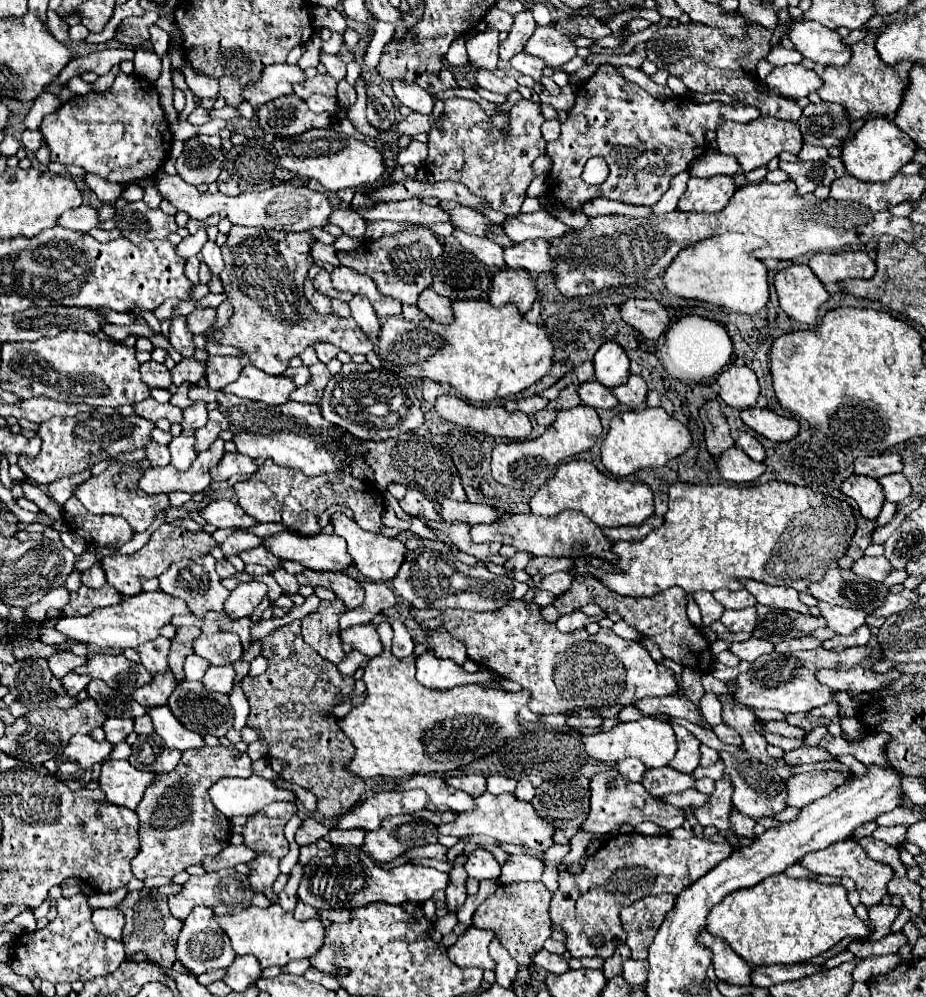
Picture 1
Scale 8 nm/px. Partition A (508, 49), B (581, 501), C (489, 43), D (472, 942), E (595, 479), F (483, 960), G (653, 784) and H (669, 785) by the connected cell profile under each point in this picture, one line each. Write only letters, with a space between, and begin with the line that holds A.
A
B E
C
D F
G H

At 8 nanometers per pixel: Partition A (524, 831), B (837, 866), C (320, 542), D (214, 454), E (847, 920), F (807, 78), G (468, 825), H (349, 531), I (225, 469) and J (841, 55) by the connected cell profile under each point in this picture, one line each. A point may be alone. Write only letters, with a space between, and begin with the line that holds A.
A G
B
C
D
E
F
H
I
J

